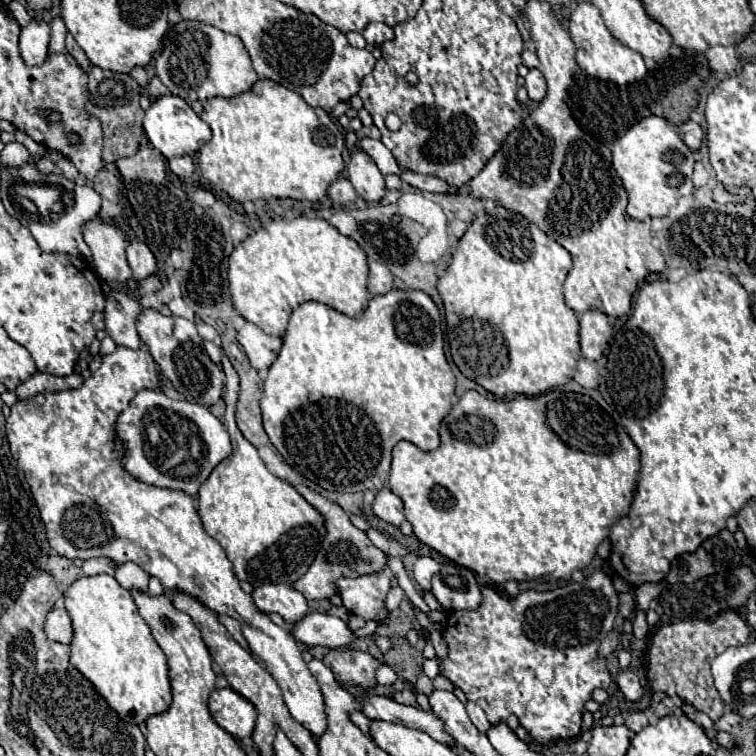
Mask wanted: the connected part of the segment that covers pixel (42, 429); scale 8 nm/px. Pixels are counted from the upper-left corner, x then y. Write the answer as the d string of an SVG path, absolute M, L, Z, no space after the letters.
M141 345L137 351L117 347L111 355L103 357L101 367L79 389L41 393L27 401L17 401L11 407L11 415L7 417L7 439L17 467L25 473L31 485L31 493L47 529L47 541L59 555L67 559L85 561L91 557L111 557L117 565L133 561L151 577L157 577L165 591L181 589L191 597L197 597L215 613L225 613L241 621L241 631L249 643L251 653L279 683L293 719L299 721L307 731L311 731L311 735L321 737L321 733L325 733L325 697L317 679L303 661L295 637L289 629L277 627L267 613L261 613L253 605L251 595L241 589L225 551L213 537L205 533L201 519L193 507L195 501L181 491L159 489L135 481L119 465L119 457L123 455L123 451L119 449L119 441L115 439L115 421L119 413L127 409L137 391L157 389L157 385L157 365L145 345Z

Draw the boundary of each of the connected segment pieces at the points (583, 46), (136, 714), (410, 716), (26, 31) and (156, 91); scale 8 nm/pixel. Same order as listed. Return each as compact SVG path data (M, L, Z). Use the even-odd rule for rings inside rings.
M577 3L571 17L569 17L569 35L575 43L577 49L577 65L587 71L593 77L605 79L605 81L613 81L617 85L625 85L625 83L635 83L639 79L643 79L647 75L647 67L643 63L643 57L629 49L627 45L621 45L605 27L599 9L589 3Z
M83 575L73 581L65 591L65 609L75 629L71 663L125 721L143 725L149 715L169 709L171 685L165 653L139 615L131 593L123 589L113 575Z
M359 695L359 697L365 699L363 713L369 719L413 727L413 729L419 729L419 731L431 735L435 741L439 741L443 745L449 745L449 747L455 745L453 737L449 737L443 721L435 713L431 713L431 711L427 713L423 709L417 709L417 707L401 705L401 703L397 703L389 697L383 697L383 695Z
M33 19L21 29L19 55L25 61L25 65L35 67L45 61L49 35L51 35L51 27L43 19Z
M155 75L155 77L149 81L147 91L149 91L149 97L151 97L151 99L157 99L157 97L161 97L161 95L167 93L167 87L165 87L165 85L161 83L161 79Z

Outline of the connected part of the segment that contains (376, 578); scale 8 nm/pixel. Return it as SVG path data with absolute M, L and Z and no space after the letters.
M387 567L377 575L361 575L357 579L339 579L337 587L339 587L343 605L351 613L361 615L365 621L385 619L387 617L385 597L387 597L387 591L391 589L389 577L391 577L391 569Z

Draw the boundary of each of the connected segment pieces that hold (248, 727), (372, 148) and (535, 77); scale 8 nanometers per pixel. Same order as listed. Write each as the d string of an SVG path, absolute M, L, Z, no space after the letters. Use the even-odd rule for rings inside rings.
M231 687L215 689L209 697L209 711L213 719L237 739L249 737L255 729L257 709Z
M361 139L359 145L361 145L361 149L377 163L377 167L379 167L379 171L381 171L383 175L387 175L387 173L399 175L399 173L401 173L401 167L399 167L399 163L395 161L393 153L391 153L381 141L375 141L375 139Z
M529 69L527 77L525 77L525 87L527 87L531 101L541 101L547 91L547 83L545 83L543 73L539 69Z

